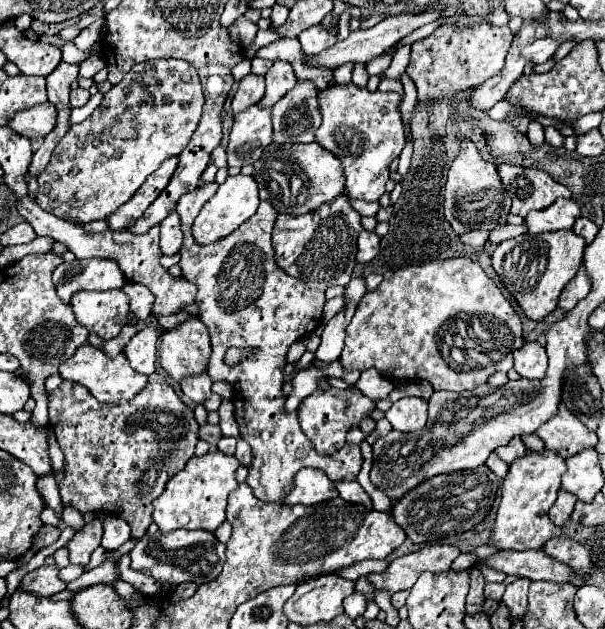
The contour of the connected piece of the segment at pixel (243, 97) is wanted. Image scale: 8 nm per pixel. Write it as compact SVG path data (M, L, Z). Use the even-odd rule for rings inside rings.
M254 73L246 75L240 81L238 91L236 91L234 99L232 99L234 115L244 111L244 109L248 109L254 103L258 103L262 99L262 95L264 95L264 77L262 75L254 75Z

